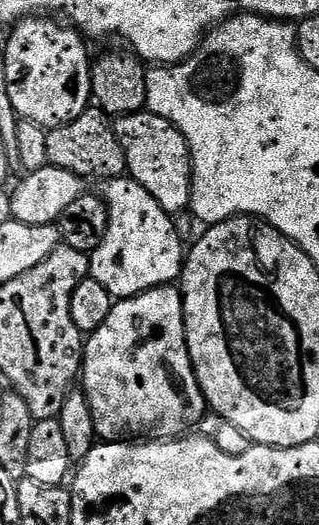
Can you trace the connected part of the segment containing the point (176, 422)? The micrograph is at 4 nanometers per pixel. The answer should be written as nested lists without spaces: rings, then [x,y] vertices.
[[[159,285],[147,293],[113,302],[111,313],[103,325],[85,338],[80,389],[92,407],[94,432],[102,441],[173,441],[193,430],[190,428],[208,413],[208,406],[186,346],[182,295],[174,285]]]

